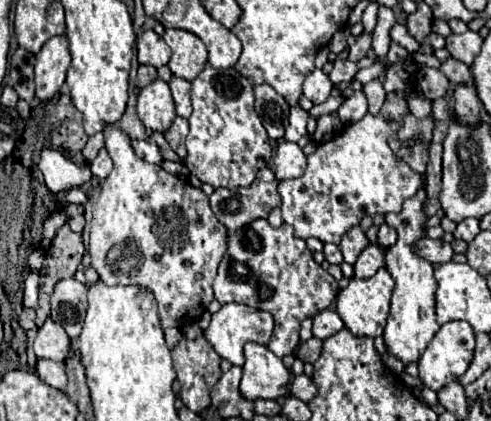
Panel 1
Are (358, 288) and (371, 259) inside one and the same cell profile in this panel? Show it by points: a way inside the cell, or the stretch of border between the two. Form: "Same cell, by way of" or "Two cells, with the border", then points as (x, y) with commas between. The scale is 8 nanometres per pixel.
Two cells, with the border (354, 276), (359, 279), (370, 279), (373, 275), (375, 275), (375, 273), (377, 273), (377, 271), (379, 271), (379, 269), (384, 268)

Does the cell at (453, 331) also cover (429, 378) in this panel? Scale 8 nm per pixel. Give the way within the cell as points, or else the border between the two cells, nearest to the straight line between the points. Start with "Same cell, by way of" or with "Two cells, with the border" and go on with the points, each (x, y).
Same cell, by way of (431, 372)

